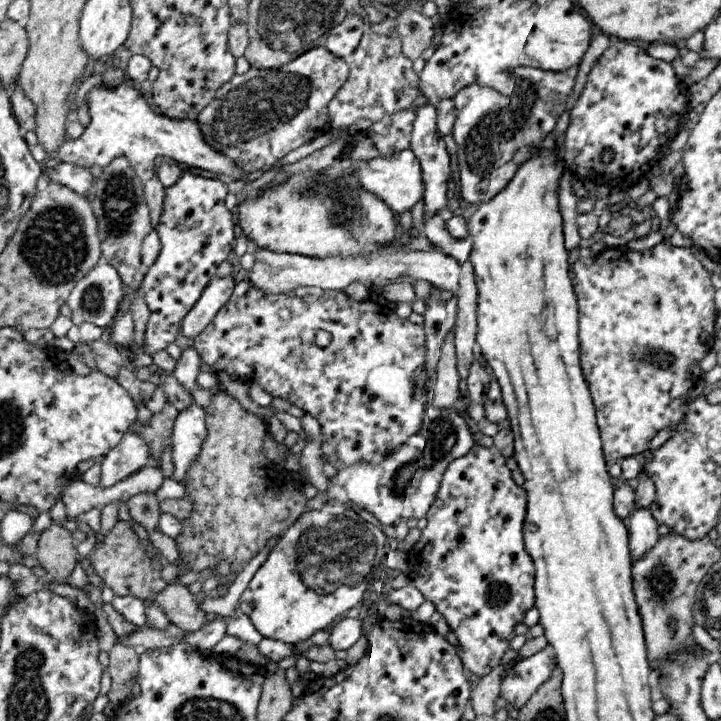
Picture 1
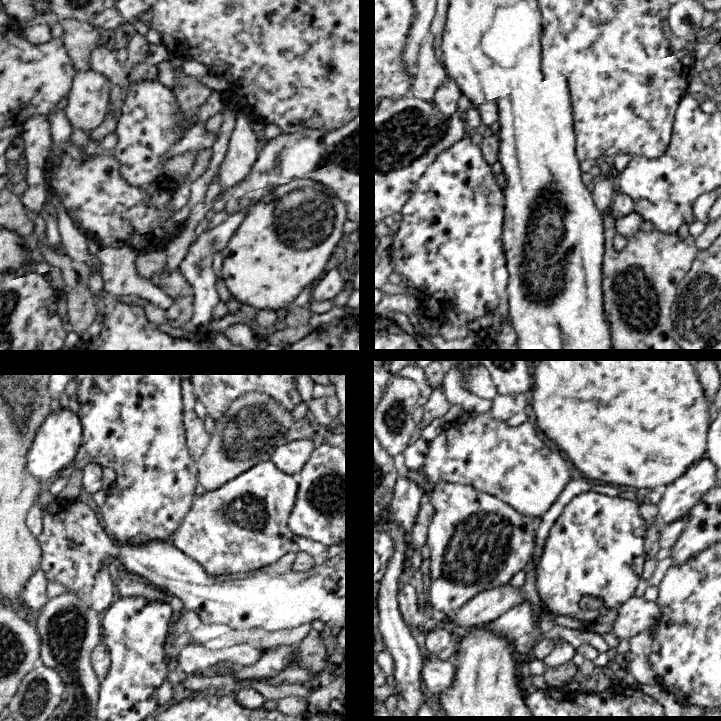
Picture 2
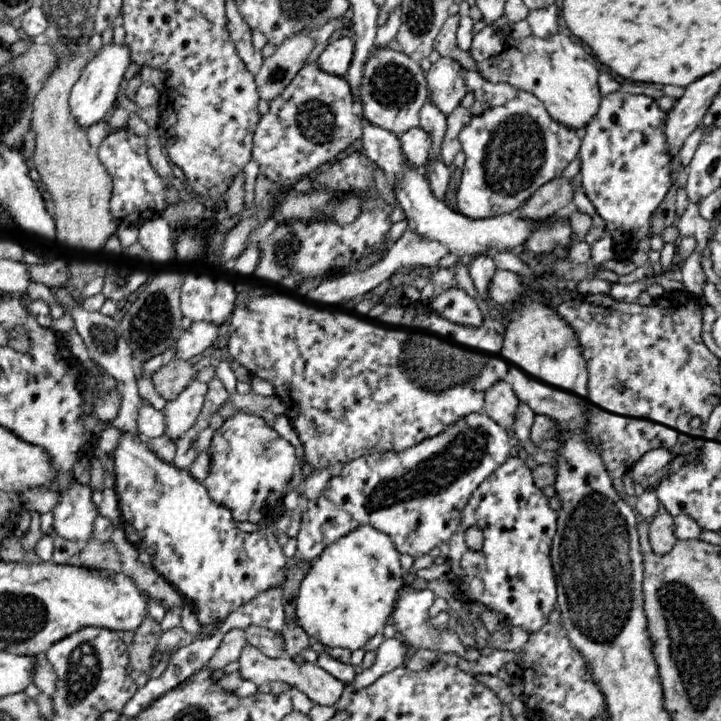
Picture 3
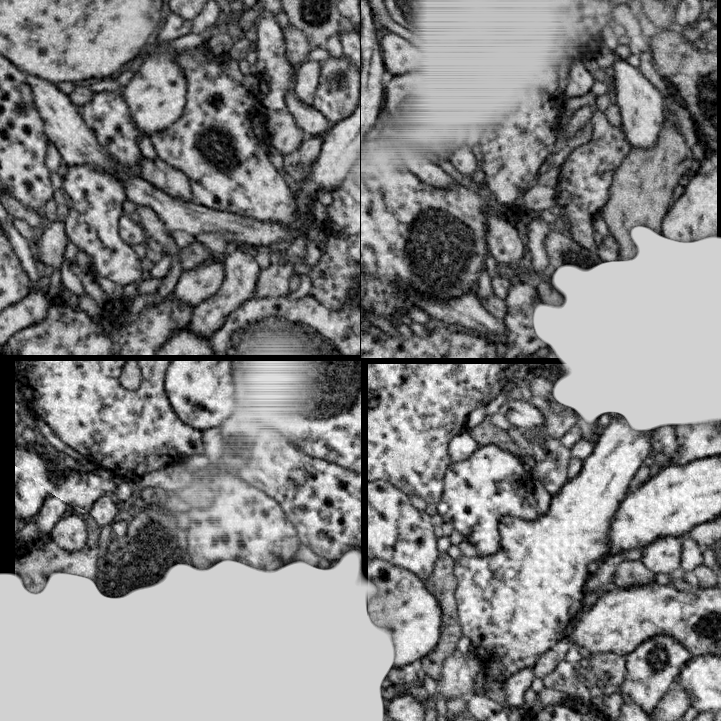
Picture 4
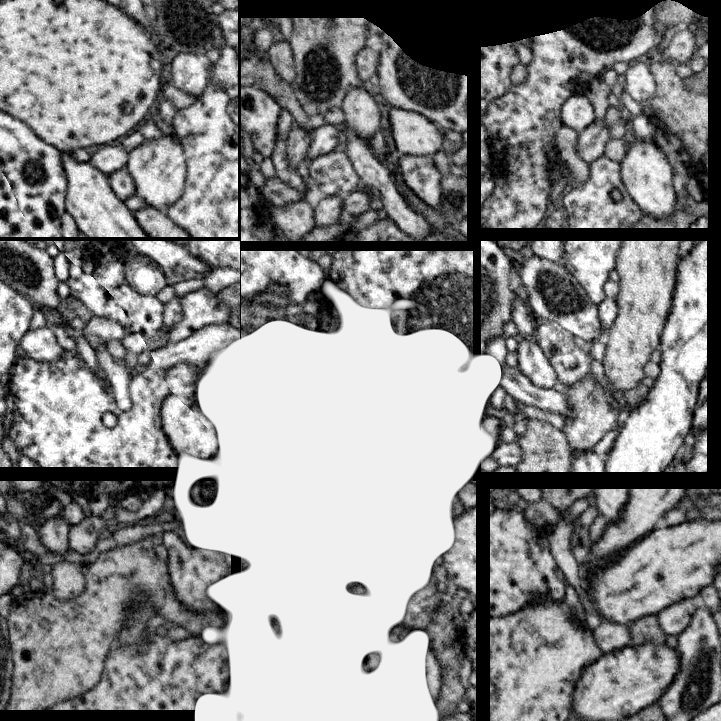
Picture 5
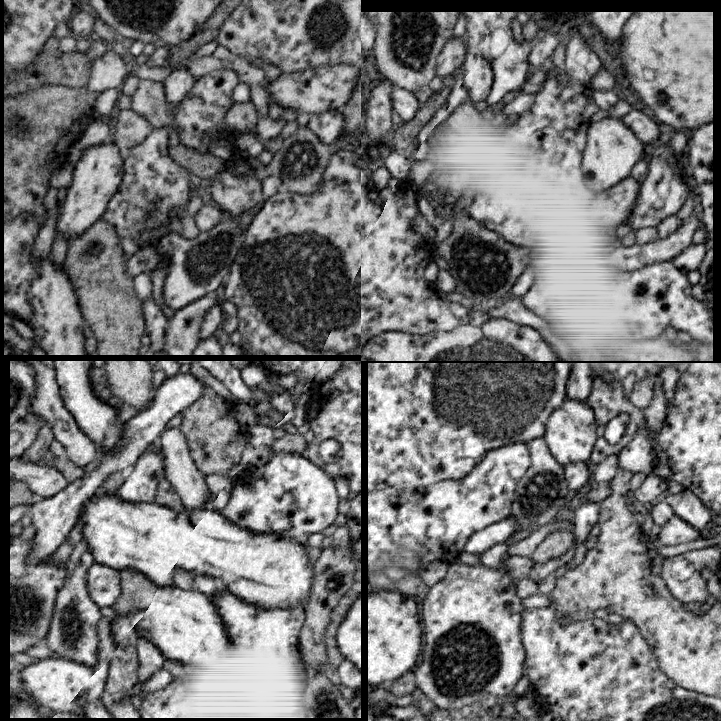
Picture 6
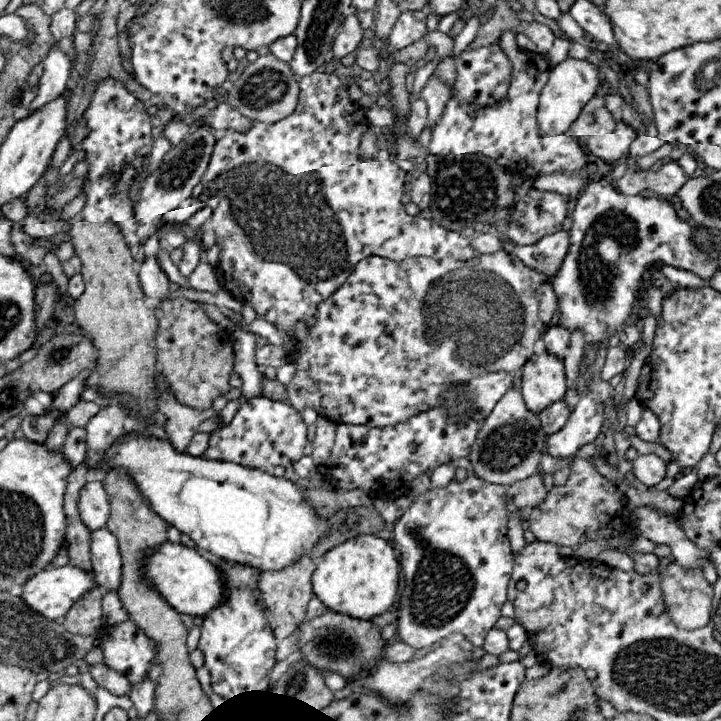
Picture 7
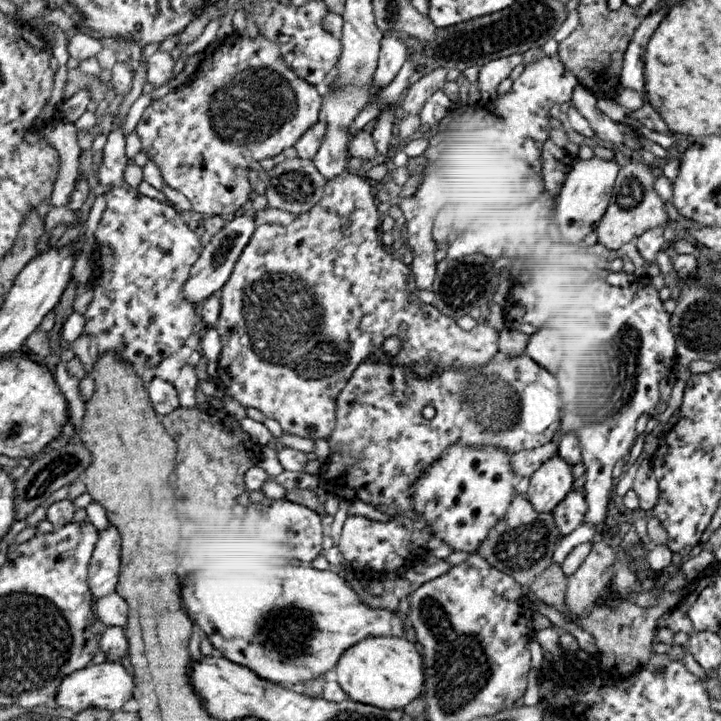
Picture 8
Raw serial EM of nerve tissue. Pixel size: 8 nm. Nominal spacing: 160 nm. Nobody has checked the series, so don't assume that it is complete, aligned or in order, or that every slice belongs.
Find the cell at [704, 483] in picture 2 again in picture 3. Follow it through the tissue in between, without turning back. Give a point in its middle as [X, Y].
[688, 113]

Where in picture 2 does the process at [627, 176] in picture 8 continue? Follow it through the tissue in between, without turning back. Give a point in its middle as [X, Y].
[486, 606]

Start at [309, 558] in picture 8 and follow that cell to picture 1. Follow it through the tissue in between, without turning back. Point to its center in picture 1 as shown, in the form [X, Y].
[190, 431]

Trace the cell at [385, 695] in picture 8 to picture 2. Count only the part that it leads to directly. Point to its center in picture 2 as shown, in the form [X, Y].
[285, 243]

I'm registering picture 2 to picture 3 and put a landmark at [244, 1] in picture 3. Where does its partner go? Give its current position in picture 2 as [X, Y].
[188, 394]

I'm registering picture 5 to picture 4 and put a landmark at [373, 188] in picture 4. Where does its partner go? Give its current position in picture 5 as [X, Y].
[380, 257]

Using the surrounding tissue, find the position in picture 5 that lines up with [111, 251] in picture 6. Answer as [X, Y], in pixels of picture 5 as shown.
[640, 276]

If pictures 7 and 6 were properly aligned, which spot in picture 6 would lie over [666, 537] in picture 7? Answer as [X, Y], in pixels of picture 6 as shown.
[695, 600]

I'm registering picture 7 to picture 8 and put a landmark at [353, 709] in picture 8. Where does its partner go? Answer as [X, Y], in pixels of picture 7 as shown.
[335, 614]

